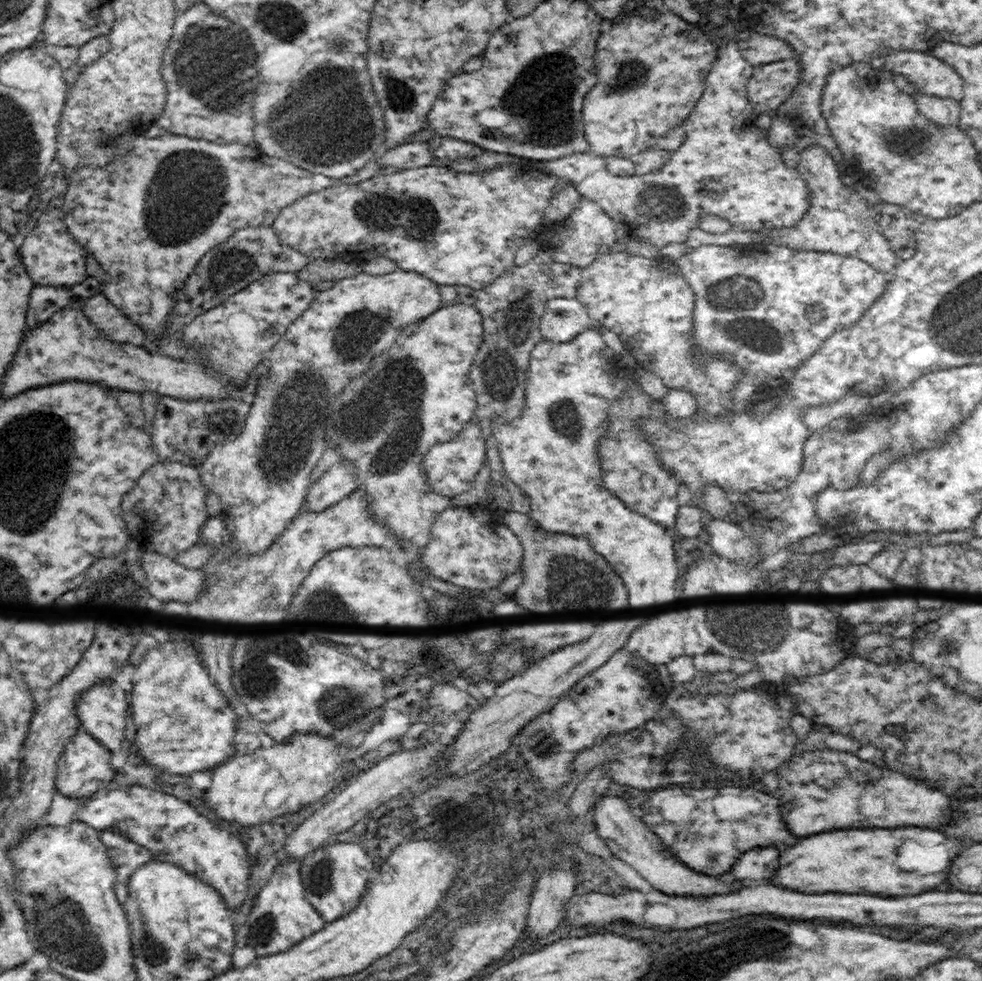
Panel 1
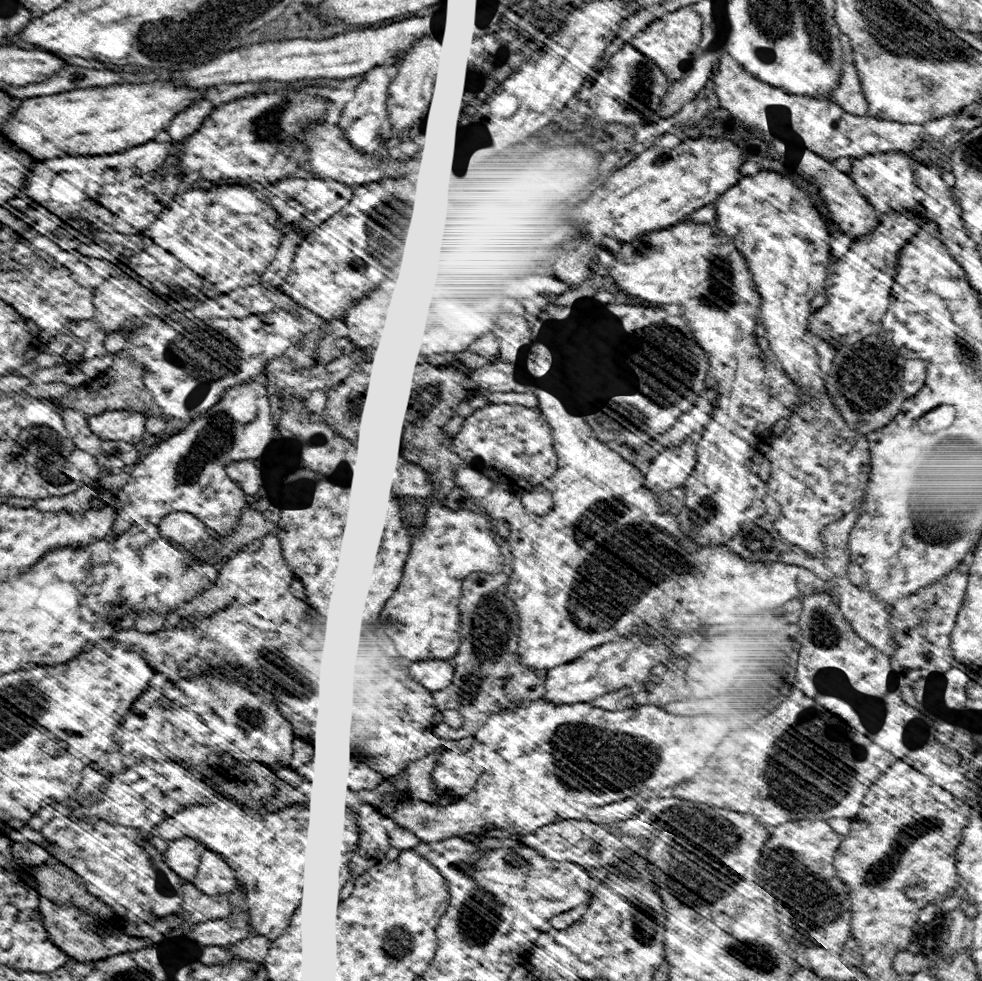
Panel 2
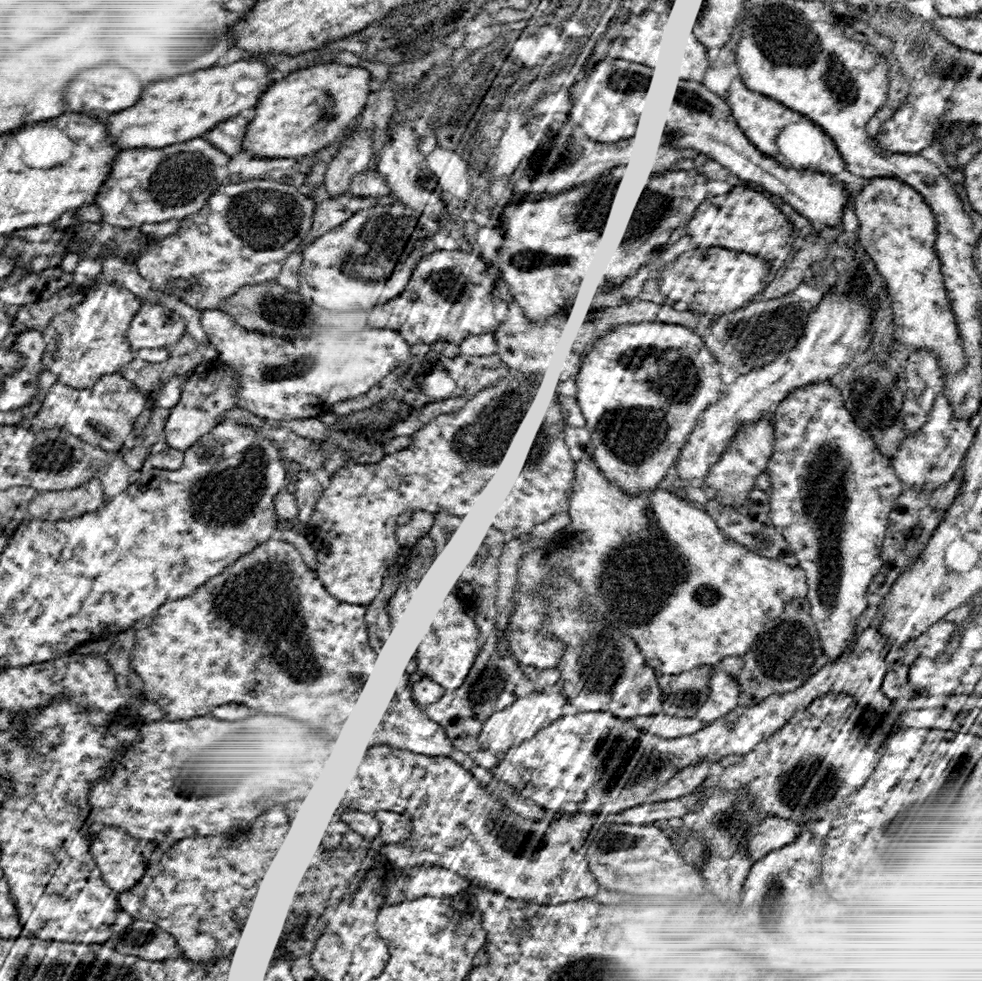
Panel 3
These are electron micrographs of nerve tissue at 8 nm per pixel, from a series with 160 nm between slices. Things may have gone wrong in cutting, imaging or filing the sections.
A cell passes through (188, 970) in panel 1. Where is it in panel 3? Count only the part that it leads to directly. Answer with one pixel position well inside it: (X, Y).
(797, 51)

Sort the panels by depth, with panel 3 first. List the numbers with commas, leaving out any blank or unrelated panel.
3, 2, 1

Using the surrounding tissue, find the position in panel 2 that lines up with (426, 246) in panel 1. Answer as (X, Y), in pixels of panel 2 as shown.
(571, 731)

